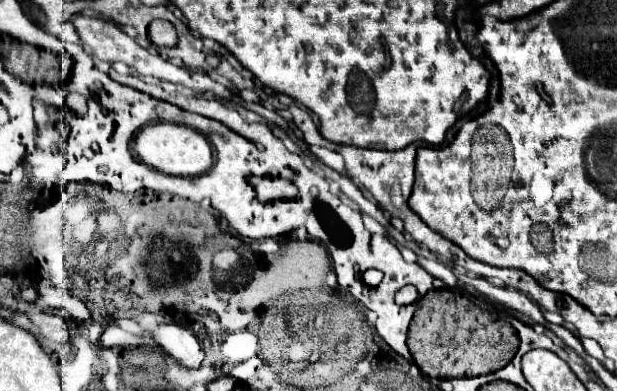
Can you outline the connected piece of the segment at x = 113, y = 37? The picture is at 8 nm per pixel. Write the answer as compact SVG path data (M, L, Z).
M77 16L73 24L81 42L91 48L95 58L105 62L125 60L125 32L117 24L95 16Z

